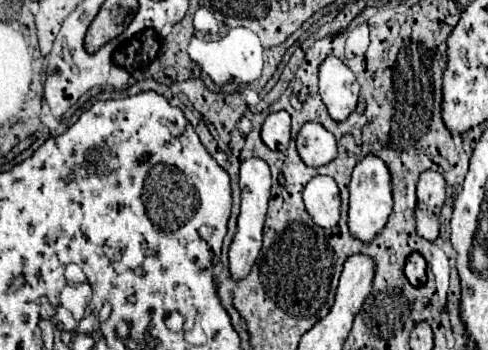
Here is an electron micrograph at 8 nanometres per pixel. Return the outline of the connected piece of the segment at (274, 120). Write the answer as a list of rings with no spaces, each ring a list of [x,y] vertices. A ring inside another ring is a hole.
[[[285,110],[273,112],[261,126],[261,138],[271,150],[287,150],[291,140],[291,118]]]

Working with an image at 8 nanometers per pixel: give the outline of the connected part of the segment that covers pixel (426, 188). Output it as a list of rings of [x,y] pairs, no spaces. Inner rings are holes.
[[[425,170],[417,182],[417,232],[425,240],[435,240],[439,234],[439,212],[445,203],[445,178],[439,172]]]

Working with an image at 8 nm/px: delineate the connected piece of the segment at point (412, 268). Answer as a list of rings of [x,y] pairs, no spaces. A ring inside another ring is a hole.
[[[413,252],[409,258],[407,258],[407,264],[405,264],[405,274],[409,278],[409,282],[413,286],[423,286],[427,282],[427,274],[425,274],[425,258],[419,254],[419,252]]]

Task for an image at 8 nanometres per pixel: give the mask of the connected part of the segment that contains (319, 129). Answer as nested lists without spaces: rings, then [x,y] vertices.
[[[307,122],[297,136],[297,152],[307,166],[329,164],[337,156],[335,136],[317,122]]]

